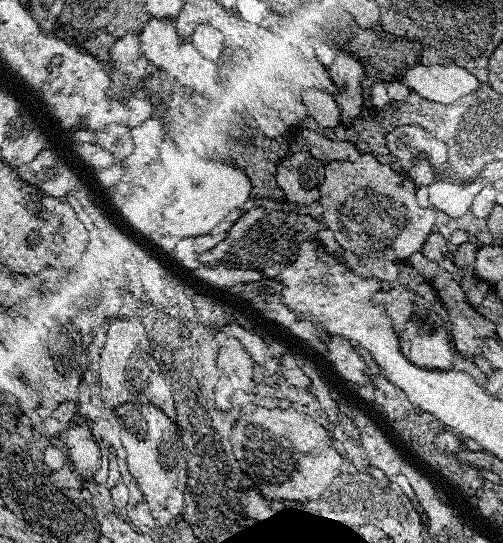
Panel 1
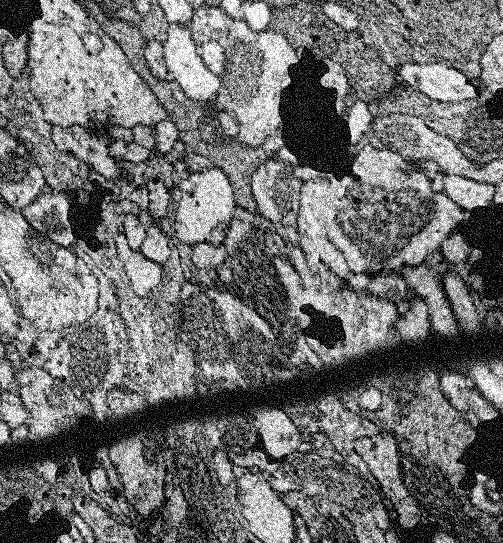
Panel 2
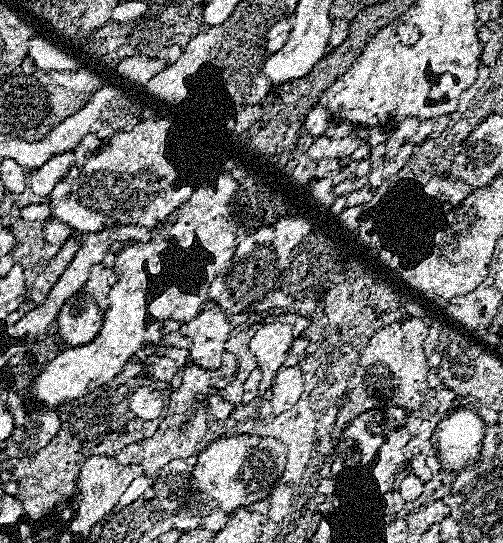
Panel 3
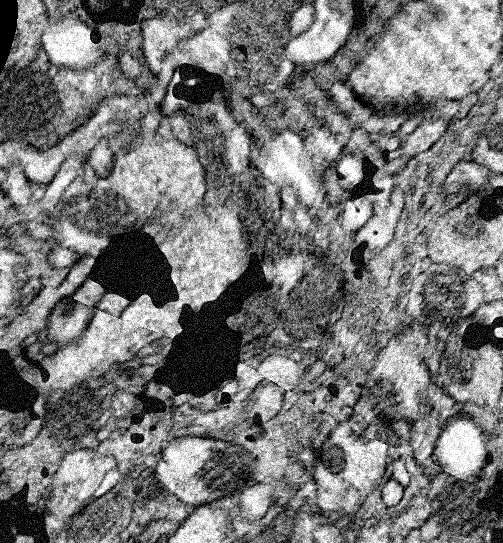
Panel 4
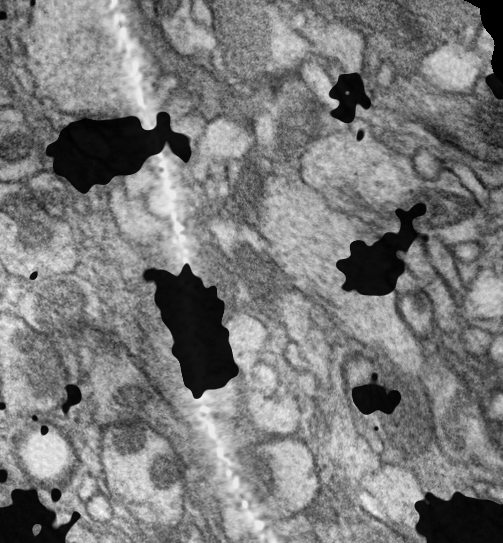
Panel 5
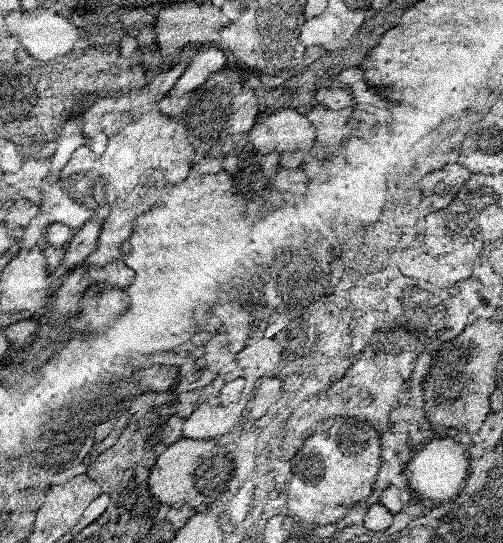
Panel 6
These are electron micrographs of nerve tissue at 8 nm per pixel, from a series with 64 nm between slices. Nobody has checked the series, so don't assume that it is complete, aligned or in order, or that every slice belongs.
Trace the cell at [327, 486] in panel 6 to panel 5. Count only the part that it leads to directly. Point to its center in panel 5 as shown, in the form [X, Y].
[143, 472]

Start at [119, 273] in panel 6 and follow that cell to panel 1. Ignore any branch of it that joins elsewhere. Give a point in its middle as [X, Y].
[398, 301]

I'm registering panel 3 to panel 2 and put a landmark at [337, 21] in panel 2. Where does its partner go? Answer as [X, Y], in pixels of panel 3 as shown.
[132, 21]

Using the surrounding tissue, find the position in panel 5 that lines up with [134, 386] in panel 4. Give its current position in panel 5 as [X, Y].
[353, 375]

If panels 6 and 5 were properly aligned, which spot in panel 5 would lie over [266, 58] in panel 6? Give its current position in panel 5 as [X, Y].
[253, 64]

